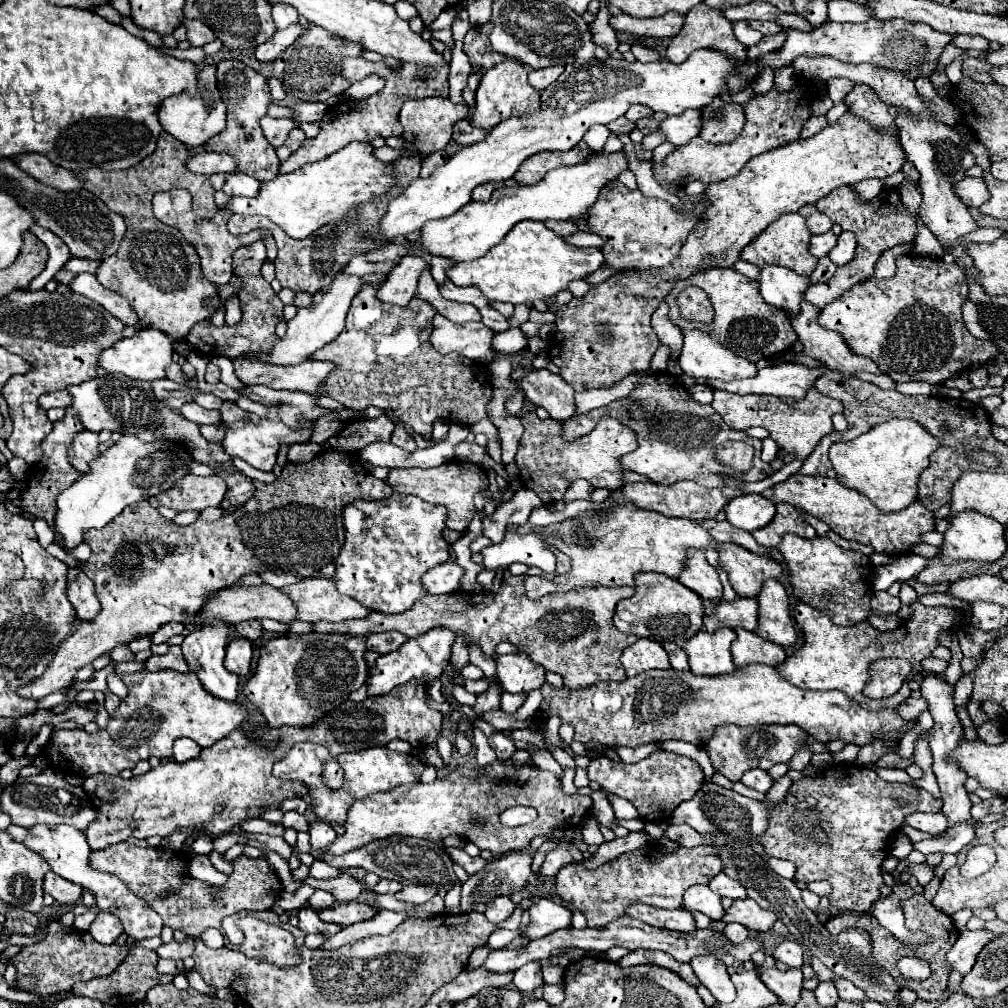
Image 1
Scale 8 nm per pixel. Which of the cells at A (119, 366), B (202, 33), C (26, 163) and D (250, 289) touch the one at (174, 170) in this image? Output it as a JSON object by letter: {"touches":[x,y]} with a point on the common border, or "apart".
{"A":{"touches":[160,330]},"B":"apart","C":{"touches":[77,177]},"D":{"touches":[194,324]}}

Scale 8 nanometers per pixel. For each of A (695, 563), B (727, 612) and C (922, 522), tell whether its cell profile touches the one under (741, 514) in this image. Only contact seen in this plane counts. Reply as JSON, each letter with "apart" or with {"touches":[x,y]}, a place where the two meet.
{"A":"apart","B":"apart","C":{"touches":[767,499]}}

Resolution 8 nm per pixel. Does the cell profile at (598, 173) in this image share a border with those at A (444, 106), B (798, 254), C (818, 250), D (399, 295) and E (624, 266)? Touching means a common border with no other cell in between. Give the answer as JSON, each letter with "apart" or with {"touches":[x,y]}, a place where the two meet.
{"A":"apart","B":"apart","C":"apart","D":{"touches":[403,256]},"E":{"touches":[599,192]}}

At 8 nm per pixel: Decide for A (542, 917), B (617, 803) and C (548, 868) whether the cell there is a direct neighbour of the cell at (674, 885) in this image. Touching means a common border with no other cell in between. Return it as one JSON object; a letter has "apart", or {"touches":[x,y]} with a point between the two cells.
{"A":{"touches":[565,904]},"B":"apart","C":{"touches":[563,866]}}

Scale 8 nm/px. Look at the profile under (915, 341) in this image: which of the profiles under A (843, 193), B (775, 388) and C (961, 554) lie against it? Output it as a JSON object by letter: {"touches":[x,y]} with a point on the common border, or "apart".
{"A":{"touches":[844,292]},"B":"apart","C":"apart"}

